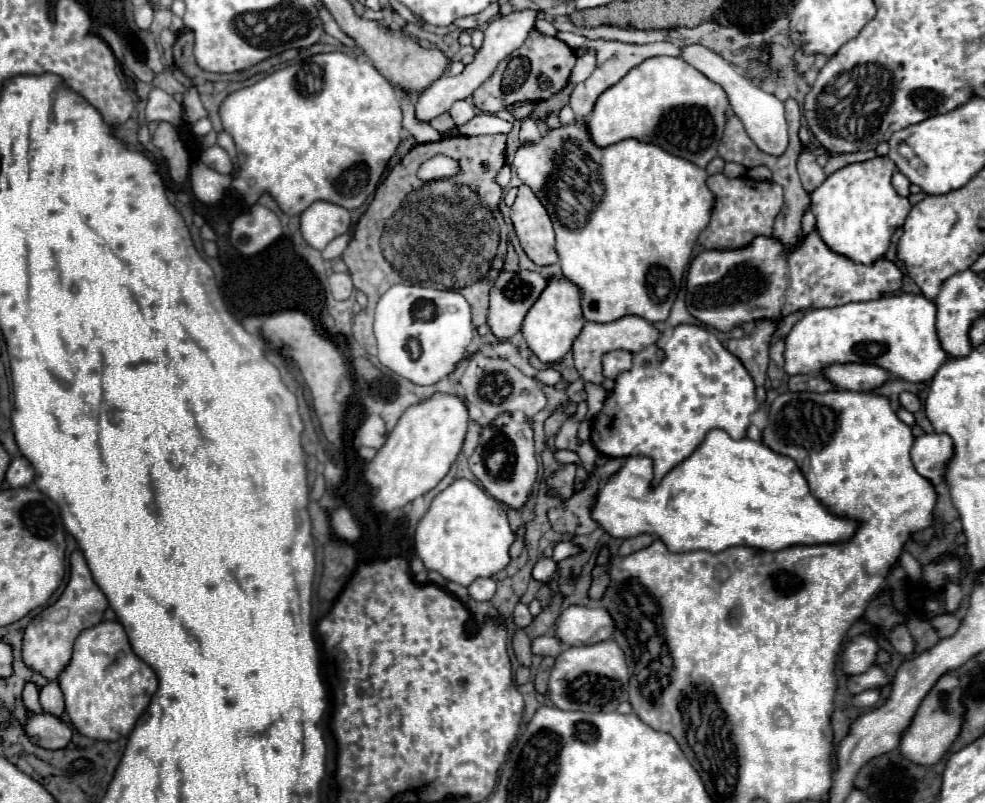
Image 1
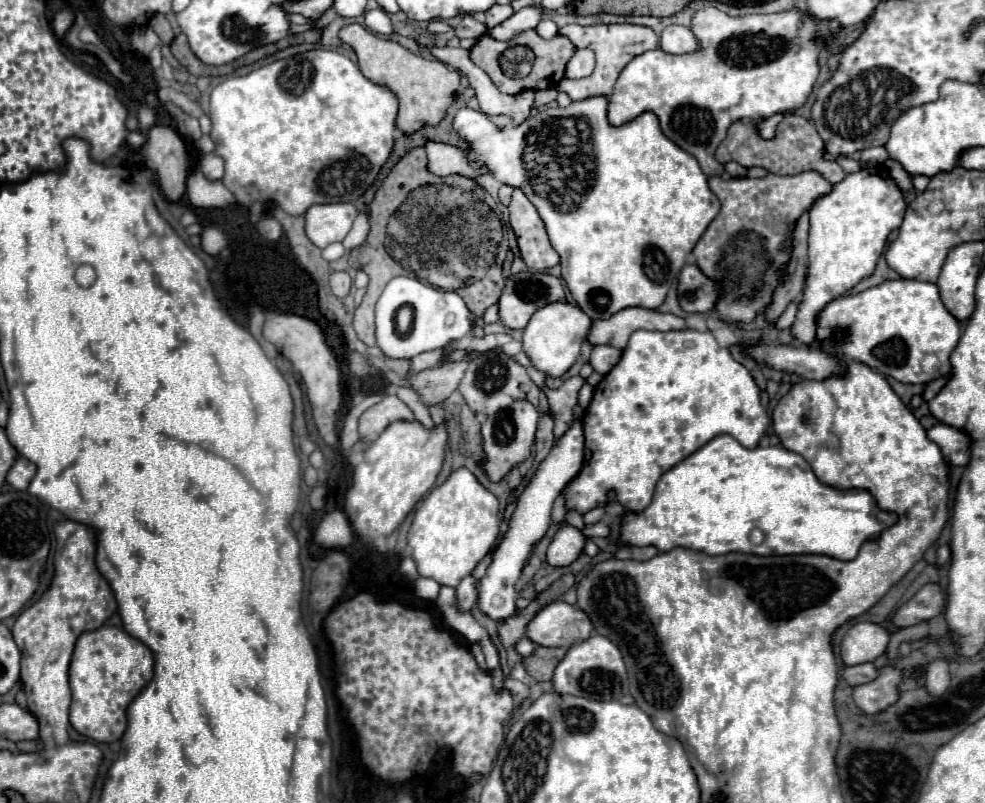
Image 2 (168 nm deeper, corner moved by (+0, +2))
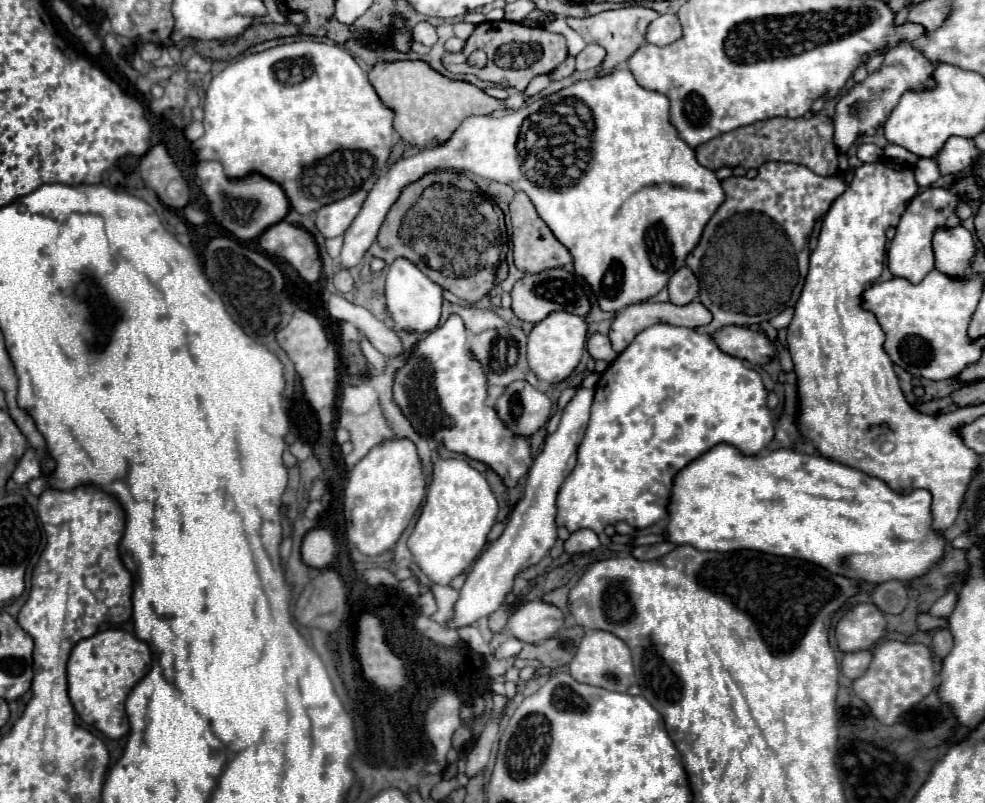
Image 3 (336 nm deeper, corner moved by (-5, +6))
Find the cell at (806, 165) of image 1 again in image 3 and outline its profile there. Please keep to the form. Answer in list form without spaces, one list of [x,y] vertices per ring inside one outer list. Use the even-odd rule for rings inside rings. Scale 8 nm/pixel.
[[[766,162],[760,166],[760,174],[756,178],[750,180],[746,176],[742,178],[732,176],[722,182],[722,188],[726,192],[724,204],[714,212],[714,216],[704,228],[700,242],[686,258],[686,266],[696,274],[700,282],[698,300],[714,316],[712,324],[706,326],[708,334],[730,324],[736,326],[760,324],[774,318],[782,310],[796,306],[808,272],[810,248],[806,246],[806,238],[810,236],[814,222],[822,218],[828,212],[830,204],[846,190],[846,184],[838,176],[822,178],[800,164]]]

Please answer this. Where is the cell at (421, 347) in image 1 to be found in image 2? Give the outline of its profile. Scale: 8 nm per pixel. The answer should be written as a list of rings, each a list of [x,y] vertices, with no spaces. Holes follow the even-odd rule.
[[[397,276],[393,278],[383,294],[377,300],[375,306],[375,338],[377,346],[387,358],[401,358],[401,360],[411,360],[413,356],[419,356],[423,352],[431,352],[437,348],[447,348],[449,344],[461,342],[467,334],[471,332],[471,312],[467,310],[467,304],[457,292],[445,292],[429,282],[417,280],[417,278],[407,278],[407,276]],[[403,304],[411,304],[415,310],[415,320],[413,328],[407,334],[401,334],[397,330],[397,310]]]

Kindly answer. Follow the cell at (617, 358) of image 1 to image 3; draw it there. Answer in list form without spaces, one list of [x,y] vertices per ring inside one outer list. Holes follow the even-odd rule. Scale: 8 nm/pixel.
[[[592,334],[590,338],[588,338],[588,344],[586,344],[586,348],[588,348],[588,352],[590,352],[590,356],[594,358],[594,360],[604,360],[604,362],[612,362],[614,358],[616,358],[616,352],[612,350],[612,346],[610,346],[610,340],[608,340],[608,336],[604,336],[604,334]]]

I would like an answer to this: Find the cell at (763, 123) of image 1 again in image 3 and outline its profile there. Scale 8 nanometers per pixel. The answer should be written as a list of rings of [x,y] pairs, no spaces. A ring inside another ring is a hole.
[[[662,14],[656,20],[648,24],[648,30],[644,34],[646,42],[656,46],[668,46],[676,42],[682,36],[682,26],[676,18],[676,14]]]

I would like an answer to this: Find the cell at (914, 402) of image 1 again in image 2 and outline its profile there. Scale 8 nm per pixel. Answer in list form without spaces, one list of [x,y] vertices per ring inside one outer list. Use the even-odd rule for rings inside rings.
[[[937,378],[935,382],[927,382],[927,386],[925,386],[923,394],[921,394],[921,396],[923,396],[923,400],[925,400],[925,402],[929,402],[929,400],[931,400],[931,398],[933,398],[941,388],[943,388],[945,380],[947,380],[947,378]]]

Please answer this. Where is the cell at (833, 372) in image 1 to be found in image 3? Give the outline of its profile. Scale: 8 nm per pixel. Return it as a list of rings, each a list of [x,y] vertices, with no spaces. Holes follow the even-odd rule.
[[[724,326],[712,334],[712,340],[722,352],[752,364],[766,364],[774,356],[772,342],[746,326]]]

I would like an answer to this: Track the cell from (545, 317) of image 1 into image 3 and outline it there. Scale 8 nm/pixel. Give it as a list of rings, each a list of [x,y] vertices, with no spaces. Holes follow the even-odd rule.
[[[554,312],[534,326],[528,336],[528,364],[538,380],[558,384],[566,380],[580,364],[586,344],[586,320],[568,312]]]

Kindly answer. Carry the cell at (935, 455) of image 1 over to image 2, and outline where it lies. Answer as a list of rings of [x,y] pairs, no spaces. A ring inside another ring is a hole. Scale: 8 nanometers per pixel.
[[[935,424],[927,430],[927,438],[931,438],[943,452],[943,458],[949,466],[965,466],[969,462],[969,438],[967,434],[947,426]]]

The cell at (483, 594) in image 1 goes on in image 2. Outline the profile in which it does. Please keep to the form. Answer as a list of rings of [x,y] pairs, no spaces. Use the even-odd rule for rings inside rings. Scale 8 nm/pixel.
[[[467,576],[461,580],[461,584],[455,588],[457,590],[457,598],[459,598],[459,606],[463,610],[471,610],[473,604],[479,598],[479,580],[473,576]]]

